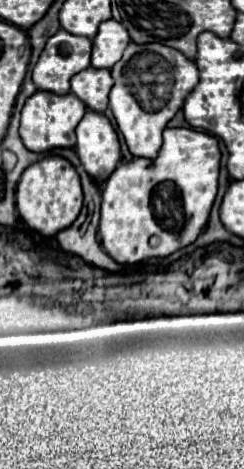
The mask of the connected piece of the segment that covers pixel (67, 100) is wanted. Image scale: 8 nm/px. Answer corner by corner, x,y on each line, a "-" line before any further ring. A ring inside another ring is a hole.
38,90
32,94
24,108
22,108
22,120
20,120
20,138
24,146
32,152
48,152
52,148
74,148
76,146
76,134
74,128
86,114
86,106
82,100
78,100
74,94
52,94

